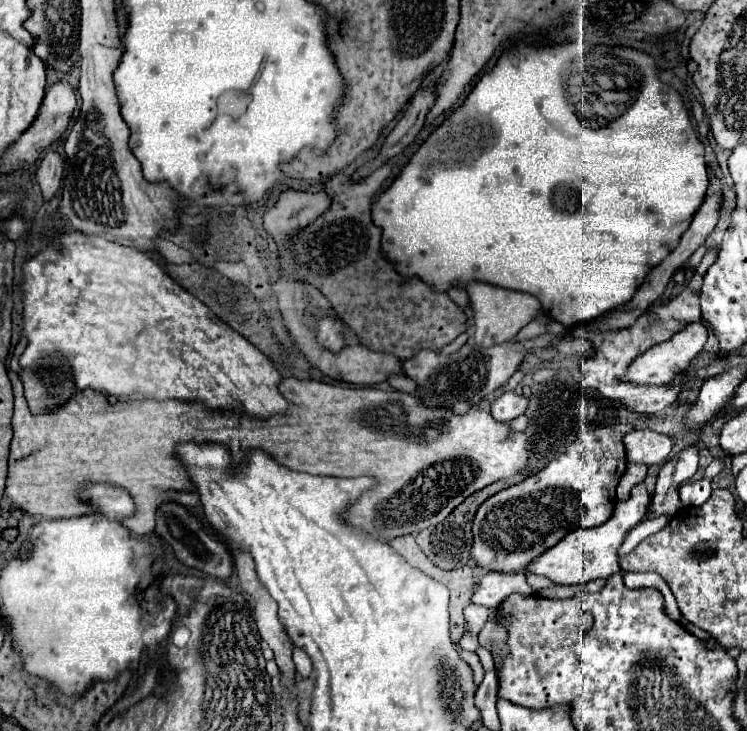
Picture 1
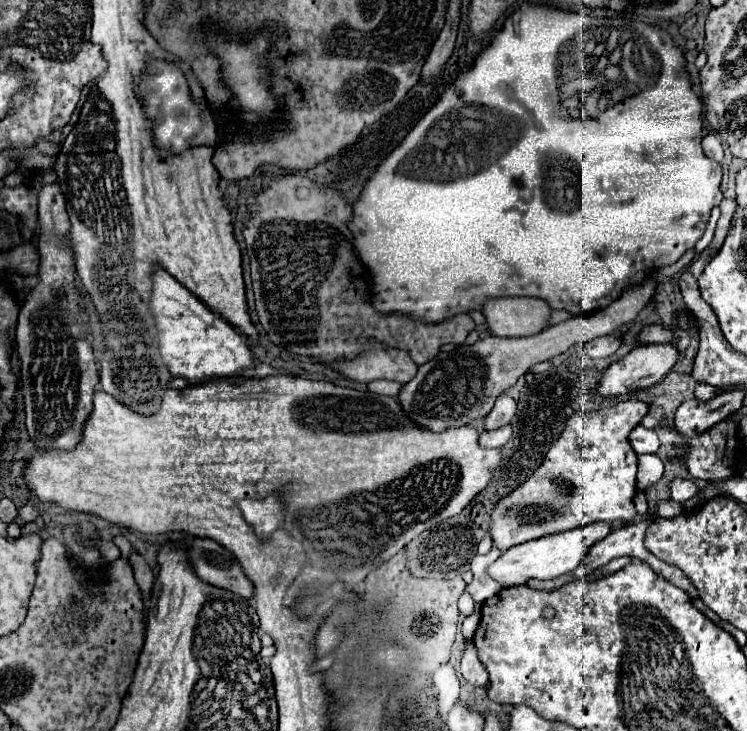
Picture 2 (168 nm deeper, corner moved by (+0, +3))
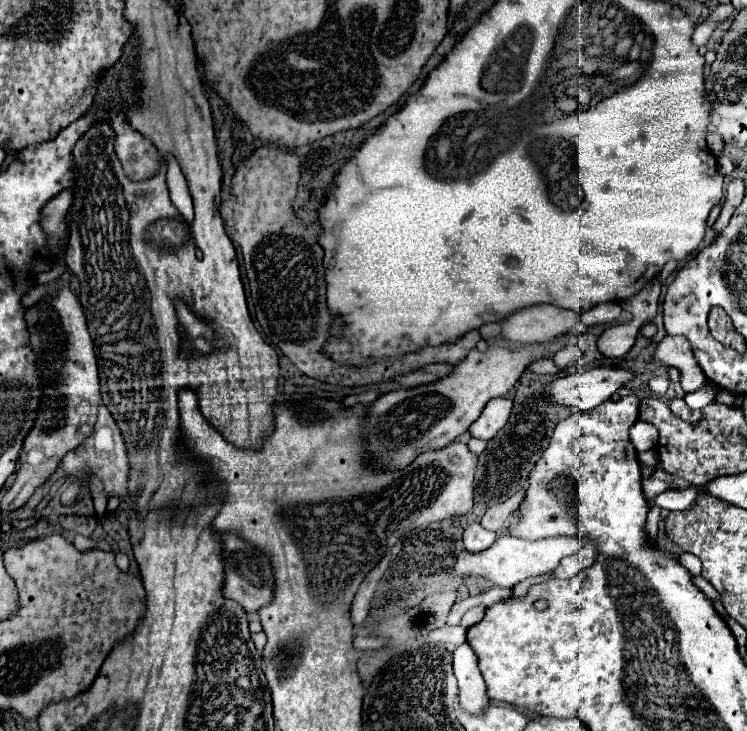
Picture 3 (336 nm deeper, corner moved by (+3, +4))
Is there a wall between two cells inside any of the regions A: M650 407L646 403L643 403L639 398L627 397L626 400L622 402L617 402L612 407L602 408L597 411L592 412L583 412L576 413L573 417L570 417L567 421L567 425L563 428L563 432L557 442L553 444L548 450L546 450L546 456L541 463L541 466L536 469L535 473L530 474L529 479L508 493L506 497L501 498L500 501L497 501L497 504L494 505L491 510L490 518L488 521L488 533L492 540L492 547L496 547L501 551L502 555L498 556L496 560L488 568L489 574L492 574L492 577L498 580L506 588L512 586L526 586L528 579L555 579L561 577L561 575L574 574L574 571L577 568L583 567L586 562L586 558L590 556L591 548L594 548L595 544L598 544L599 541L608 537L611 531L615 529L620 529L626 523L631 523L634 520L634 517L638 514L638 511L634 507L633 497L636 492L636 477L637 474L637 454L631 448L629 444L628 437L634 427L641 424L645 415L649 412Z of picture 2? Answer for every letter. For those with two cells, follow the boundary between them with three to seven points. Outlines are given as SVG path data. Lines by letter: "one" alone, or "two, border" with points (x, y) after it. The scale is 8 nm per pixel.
A: two, border (624, 523), (619, 519), (590, 522), (586, 525), (547, 534), (516, 544), (502, 554)

